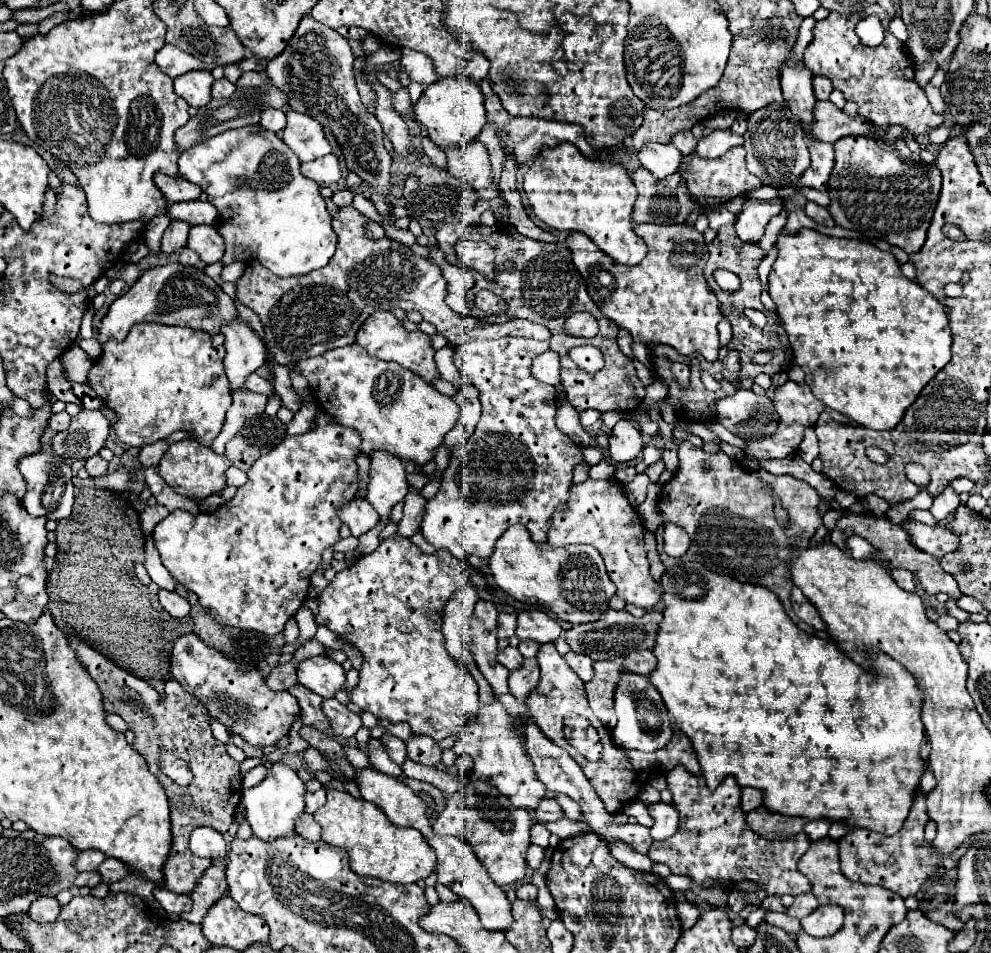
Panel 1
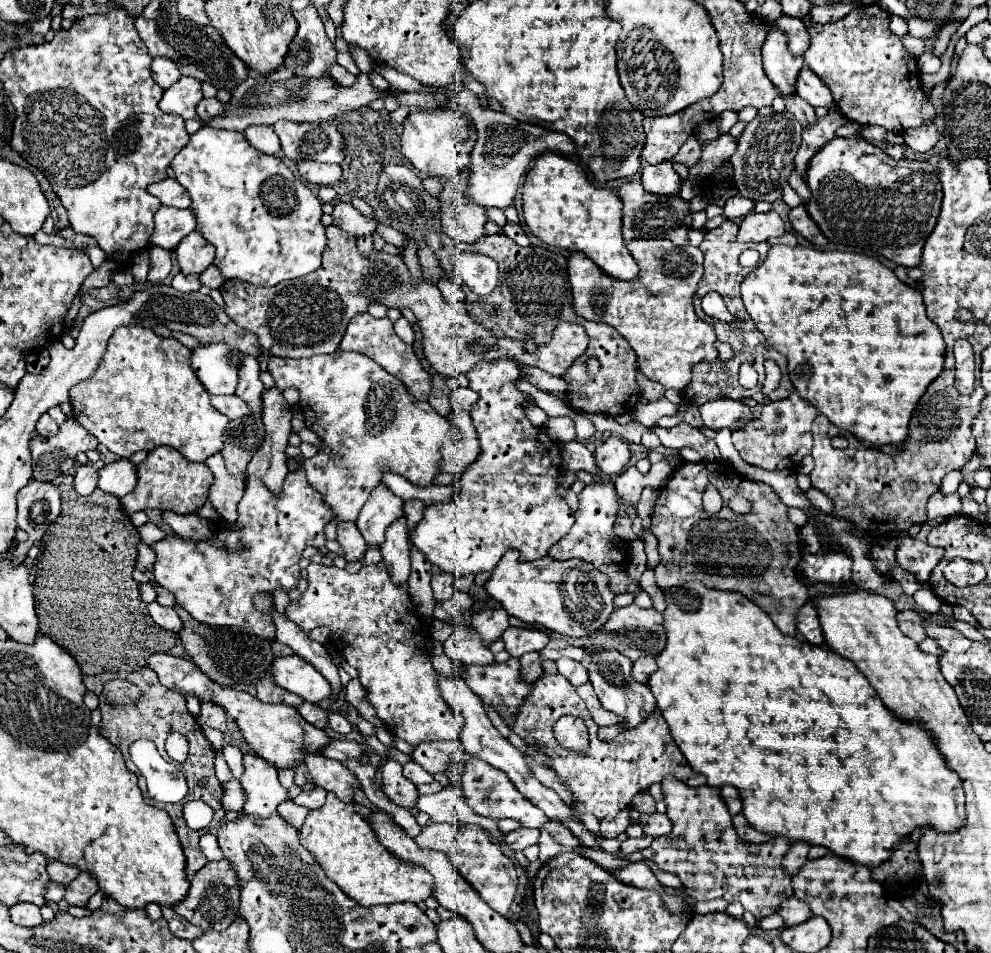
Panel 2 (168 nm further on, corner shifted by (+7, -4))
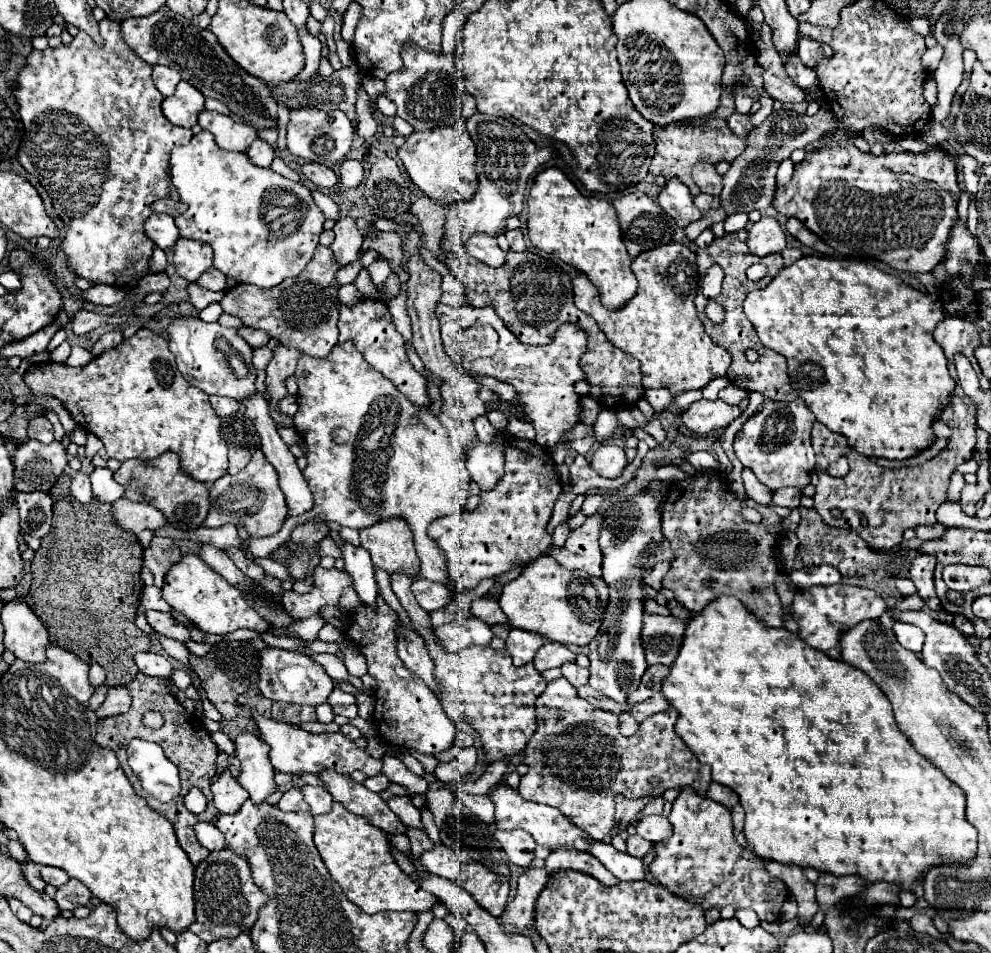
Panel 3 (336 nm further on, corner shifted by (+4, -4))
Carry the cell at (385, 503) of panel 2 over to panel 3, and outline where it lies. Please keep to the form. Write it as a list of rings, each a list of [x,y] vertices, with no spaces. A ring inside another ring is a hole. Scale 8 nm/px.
[[[392,518],[392,520],[384,520],[384,522],[378,522],[370,528],[360,530],[360,544],[362,544],[362,548],[366,548],[370,552],[372,562],[374,562],[376,568],[386,570],[390,576],[392,574],[406,574],[410,578],[418,578],[420,560],[414,552],[412,530],[408,528],[408,524],[404,520]]]

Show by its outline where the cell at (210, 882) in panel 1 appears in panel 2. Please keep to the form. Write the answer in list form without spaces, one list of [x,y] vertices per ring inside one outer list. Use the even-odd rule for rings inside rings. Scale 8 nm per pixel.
[[[227,860],[207,862],[191,878],[191,886],[189,886],[187,896],[179,904],[175,904],[173,910],[203,930],[227,928],[239,916],[239,884],[237,884],[237,876],[235,876],[233,868],[229,866],[229,862]]]

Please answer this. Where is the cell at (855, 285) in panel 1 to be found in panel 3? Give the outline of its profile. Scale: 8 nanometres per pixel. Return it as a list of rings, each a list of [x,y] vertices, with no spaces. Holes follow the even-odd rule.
[[[804,256],[796,260],[792,266],[786,266],[778,272],[778,276],[764,288],[764,290],[754,290],[748,294],[744,300],[744,312],[752,326],[758,332],[758,338],[766,348],[772,348],[774,352],[782,354],[788,360],[788,374],[790,374],[790,384],[798,392],[798,396],[806,402],[806,406],[812,410],[818,422],[822,422],[826,428],[832,432],[838,432],[846,436],[848,446],[852,446],[856,452],[868,456],[868,458],[888,458],[888,460],[906,460],[922,450],[930,448],[936,440],[932,432],[932,424],[938,418],[938,414],[948,406],[950,396],[954,392],[956,380],[948,372],[948,362],[942,352],[942,348],[934,342],[932,332],[940,320],[944,320],[944,306],[942,300],[932,296],[932,294],[922,294],[906,284],[902,284],[900,278],[886,274],[878,270],[866,261],[853,259],[834,259],[822,256]]]

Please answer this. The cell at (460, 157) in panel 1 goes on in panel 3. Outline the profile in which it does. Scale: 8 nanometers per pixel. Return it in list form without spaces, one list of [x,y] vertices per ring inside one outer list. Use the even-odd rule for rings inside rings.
[[[476,234],[468,240],[468,254],[492,268],[498,268],[500,264],[504,264],[504,256],[506,256],[506,252],[498,246],[496,238],[486,234]]]

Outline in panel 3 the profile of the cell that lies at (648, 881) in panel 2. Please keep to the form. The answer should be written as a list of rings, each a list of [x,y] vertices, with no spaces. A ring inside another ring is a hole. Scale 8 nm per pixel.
[[[554,850],[550,852],[550,856],[546,858],[546,870],[558,872],[558,870],[576,870],[576,872],[584,872],[596,880],[600,880],[604,886],[614,886],[618,884],[616,876],[612,876],[612,872],[608,872],[604,868],[604,864],[600,864],[592,854],[586,852],[576,852],[576,850]]]

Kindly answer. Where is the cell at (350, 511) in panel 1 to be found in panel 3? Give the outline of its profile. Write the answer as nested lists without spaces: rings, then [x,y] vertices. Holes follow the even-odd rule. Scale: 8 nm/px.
[[[342,544],[342,558],[346,564],[346,572],[352,576],[354,582],[354,590],[360,596],[360,600],[374,608],[376,598],[378,598],[378,588],[376,588],[376,580],[374,580],[374,564],[368,556],[368,552],[364,548],[356,548],[350,544]]]

